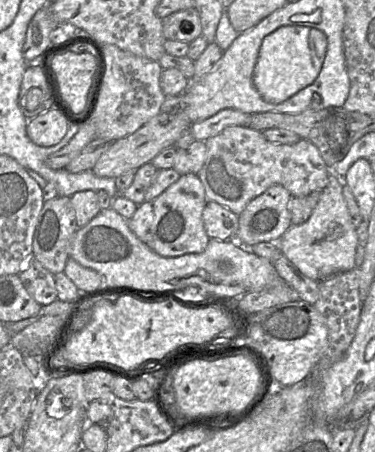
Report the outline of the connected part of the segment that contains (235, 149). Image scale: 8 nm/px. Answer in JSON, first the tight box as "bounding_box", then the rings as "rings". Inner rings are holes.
{"bounding_box":[197,126,331,215],"rings":[[[228,126],[218,135],[207,139],[205,144],[206,160],[197,176],[204,186],[207,200],[221,204],[236,215],[241,214],[251,200],[273,185],[283,186],[292,197],[307,197],[316,190],[323,191],[328,184],[331,169],[324,162],[318,148],[308,140],[300,139],[291,145],[274,144],[264,137],[262,131]]]}

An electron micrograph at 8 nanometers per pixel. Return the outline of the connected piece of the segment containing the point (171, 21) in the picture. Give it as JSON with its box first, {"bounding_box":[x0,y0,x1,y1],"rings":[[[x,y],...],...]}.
{"bounding_box":[162,8,202,43],"rings":[[[195,8],[174,12],[162,19],[163,35],[166,40],[191,43],[202,36],[200,17]]]}

